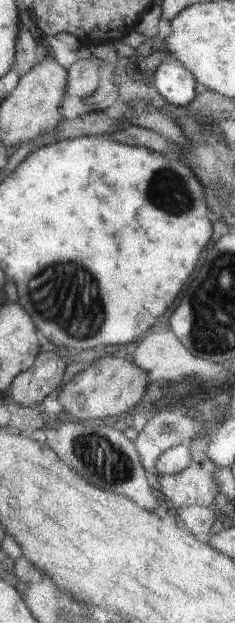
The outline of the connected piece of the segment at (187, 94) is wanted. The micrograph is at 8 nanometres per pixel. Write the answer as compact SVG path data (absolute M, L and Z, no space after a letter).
M173 58L161 63L156 68L152 81L155 90L158 92L155 97L158 101L167 101L169 104L173 104L173 106L185 106L185 104L189 104L195 98L195 79L188 74L182 64L179 64Z

